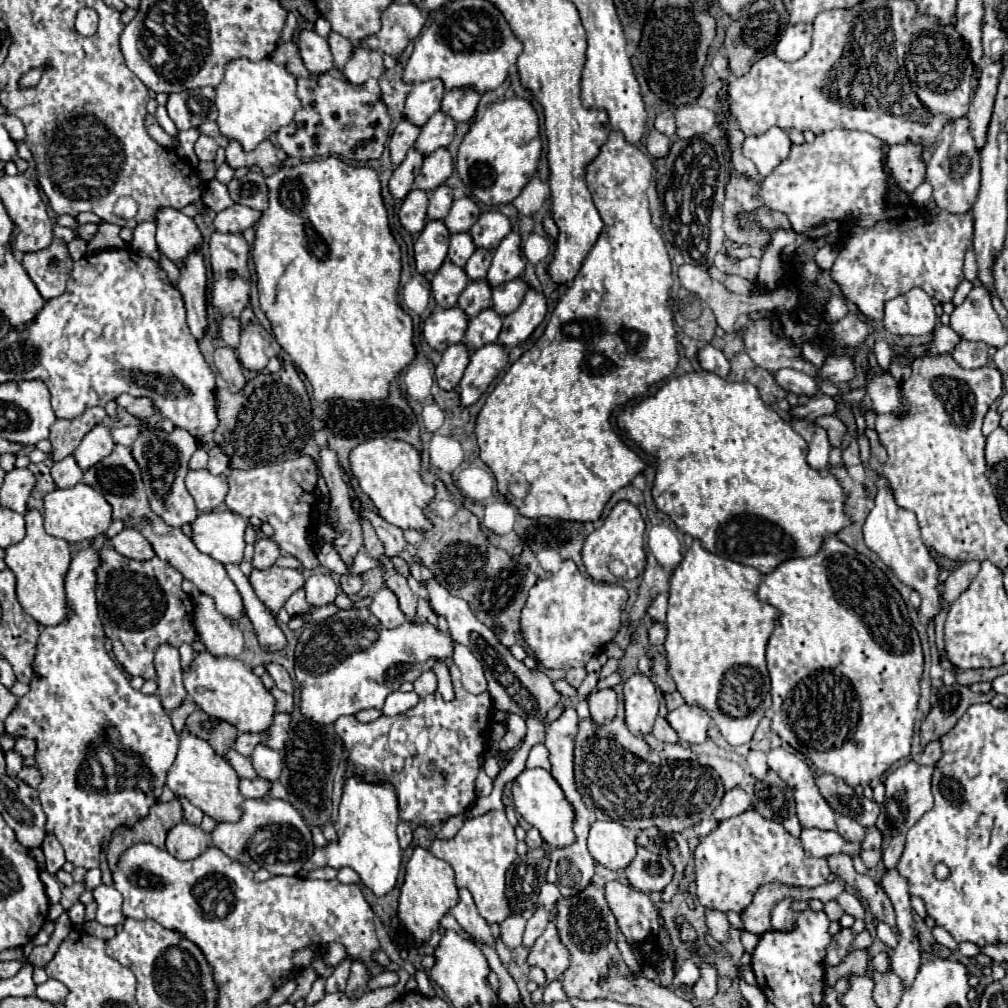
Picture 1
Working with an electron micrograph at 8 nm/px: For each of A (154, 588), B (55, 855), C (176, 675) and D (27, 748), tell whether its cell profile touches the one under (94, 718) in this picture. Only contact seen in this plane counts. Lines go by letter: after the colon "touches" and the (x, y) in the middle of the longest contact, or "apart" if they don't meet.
A: touches (95, 590)
B: touches (59, 842)
C: touches (162, 704)
D: touches (32, 739)

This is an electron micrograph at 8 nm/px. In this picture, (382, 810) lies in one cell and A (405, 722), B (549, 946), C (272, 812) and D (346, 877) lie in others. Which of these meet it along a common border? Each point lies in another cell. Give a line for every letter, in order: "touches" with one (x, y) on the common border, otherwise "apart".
A: touches (381, 784)
B: apart
C: touches (306, 860)
D: touches (354, 871)

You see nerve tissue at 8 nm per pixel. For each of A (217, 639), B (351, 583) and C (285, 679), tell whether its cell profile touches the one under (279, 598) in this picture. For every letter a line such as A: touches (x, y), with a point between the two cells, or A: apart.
A: apart
B: apart
C: apart

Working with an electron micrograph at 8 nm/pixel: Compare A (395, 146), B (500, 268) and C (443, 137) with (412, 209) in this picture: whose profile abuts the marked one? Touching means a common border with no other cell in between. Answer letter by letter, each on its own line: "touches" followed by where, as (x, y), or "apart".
A: apart
B: apart
C: apart

